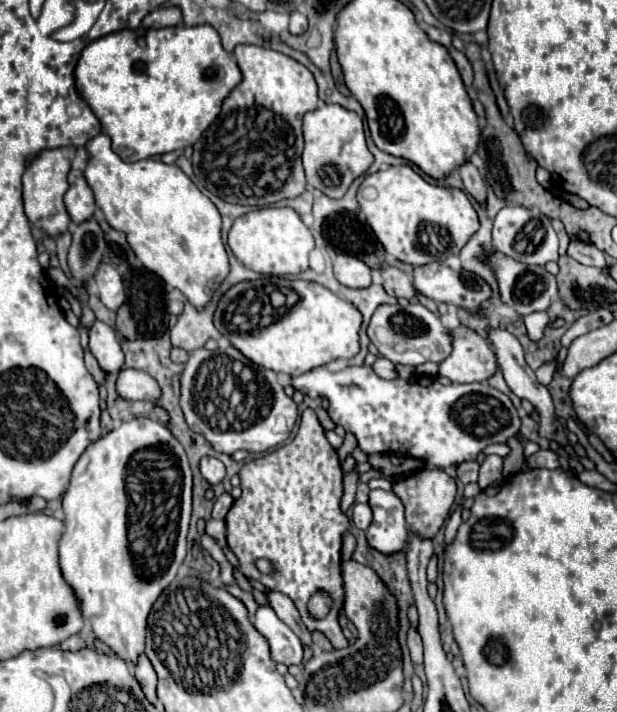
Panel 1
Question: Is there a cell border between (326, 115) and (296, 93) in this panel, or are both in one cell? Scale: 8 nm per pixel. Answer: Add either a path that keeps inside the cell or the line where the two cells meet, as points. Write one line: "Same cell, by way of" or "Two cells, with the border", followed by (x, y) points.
Two cells, with the border (303, 166), (303, 118), (305, 117), (305, 114), (307, 112), (312, 112), (313, 110), (316, 110), (321, 104)

